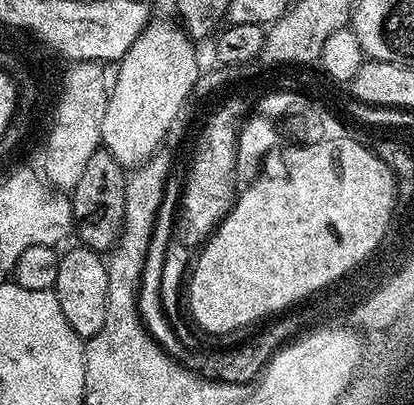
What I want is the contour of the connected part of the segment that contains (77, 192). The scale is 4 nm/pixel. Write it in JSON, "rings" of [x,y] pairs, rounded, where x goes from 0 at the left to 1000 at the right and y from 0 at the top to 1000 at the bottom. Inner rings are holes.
{"rings":[[[242,363],[222,380],[200,435],[171,472],[169,494],[184,548],[184,575],[196,585],[191,593],[220,617],[263,617],[292,583],[307,440],[295,405],[271,388],[266,373]]]}

